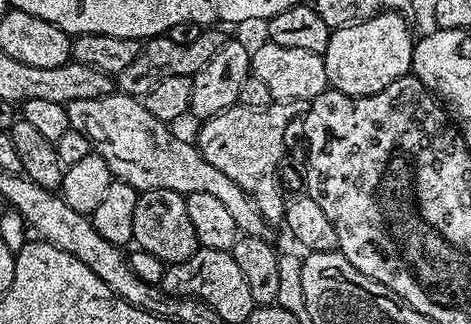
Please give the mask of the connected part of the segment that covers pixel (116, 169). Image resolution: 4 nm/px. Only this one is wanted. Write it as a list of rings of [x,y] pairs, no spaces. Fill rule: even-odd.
[[[114,91],[98,99],[76,99],[67,106],[71,128],[82,131],[92,144],[93,150],[106,159],[113,178],[125,181],[137,191],[146,189],[169,189],[185,195],[205,193],[214,195],[230,211],[237,230],[250,237],[269,236],[269,222],[258,211],[258,207],[227,175],[222,175],[218,167],[206,163],[199,148],[191,140],[183,141],[171,133],[165,122],[154,119],[146,111],[144,103],[137,97],[121,91]]]

